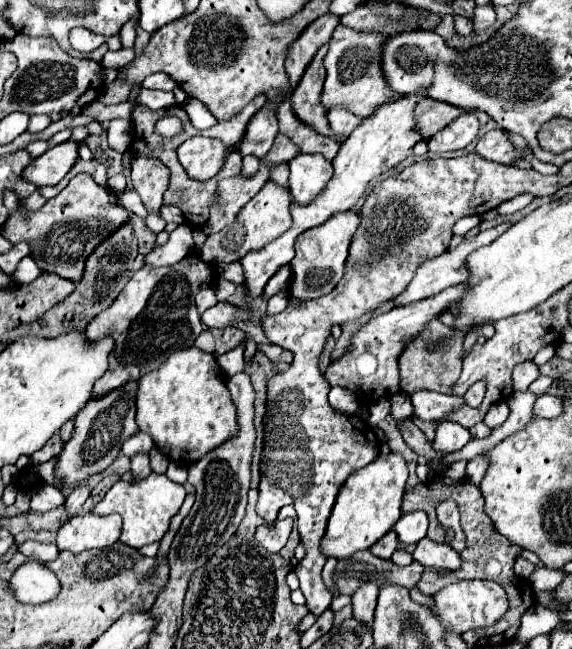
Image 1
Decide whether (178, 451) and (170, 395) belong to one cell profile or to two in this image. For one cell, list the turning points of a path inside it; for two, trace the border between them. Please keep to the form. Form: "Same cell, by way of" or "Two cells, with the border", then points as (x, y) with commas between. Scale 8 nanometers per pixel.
Same cell, by way of (182, 422)

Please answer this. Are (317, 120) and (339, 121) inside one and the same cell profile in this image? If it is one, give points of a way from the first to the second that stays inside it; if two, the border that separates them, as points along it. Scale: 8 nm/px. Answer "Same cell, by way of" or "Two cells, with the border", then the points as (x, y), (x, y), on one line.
Two cells, with the border (327, 111), (329, 127), (332, 129), (332, 132), (335, 132), (337, 135), (348, 135)

